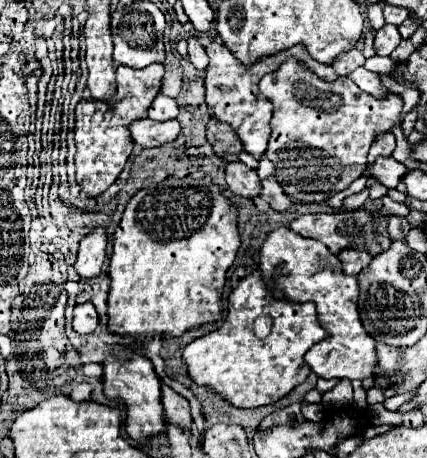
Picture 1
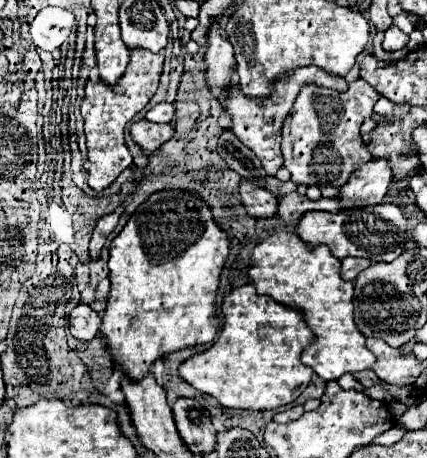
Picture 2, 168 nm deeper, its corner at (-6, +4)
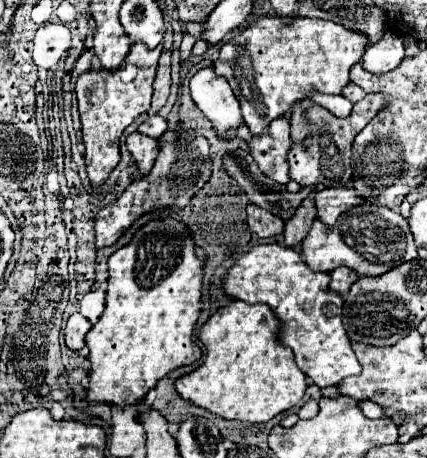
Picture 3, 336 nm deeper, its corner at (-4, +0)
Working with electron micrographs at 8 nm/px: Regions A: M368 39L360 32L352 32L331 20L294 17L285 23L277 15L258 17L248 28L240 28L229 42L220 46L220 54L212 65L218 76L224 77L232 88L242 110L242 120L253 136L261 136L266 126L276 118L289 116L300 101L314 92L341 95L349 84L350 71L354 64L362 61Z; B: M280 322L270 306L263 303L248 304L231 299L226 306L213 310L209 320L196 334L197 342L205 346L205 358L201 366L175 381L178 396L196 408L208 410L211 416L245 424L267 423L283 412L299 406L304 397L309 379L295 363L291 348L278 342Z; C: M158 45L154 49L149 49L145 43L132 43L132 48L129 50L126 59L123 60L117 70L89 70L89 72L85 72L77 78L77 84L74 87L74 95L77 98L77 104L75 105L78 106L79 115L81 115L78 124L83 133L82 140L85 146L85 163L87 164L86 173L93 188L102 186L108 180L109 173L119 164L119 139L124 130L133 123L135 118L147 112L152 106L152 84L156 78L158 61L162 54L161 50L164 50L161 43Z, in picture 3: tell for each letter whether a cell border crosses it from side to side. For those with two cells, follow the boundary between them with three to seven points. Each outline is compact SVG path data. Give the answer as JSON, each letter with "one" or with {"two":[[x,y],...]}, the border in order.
{"A":"one","B":"one","C":"one"}

